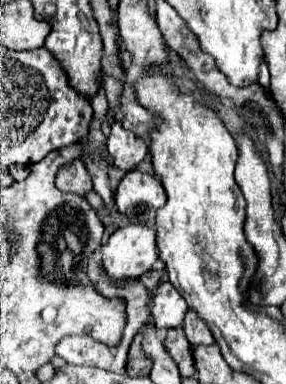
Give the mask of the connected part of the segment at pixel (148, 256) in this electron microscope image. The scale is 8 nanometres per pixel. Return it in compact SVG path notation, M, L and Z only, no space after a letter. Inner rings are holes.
M145 224L117 228L103 246L103 266L111 278L139 278L157 262L155 230Z

